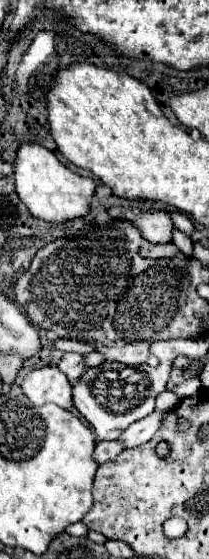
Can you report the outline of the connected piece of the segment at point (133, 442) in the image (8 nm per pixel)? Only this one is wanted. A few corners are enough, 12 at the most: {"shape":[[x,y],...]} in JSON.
{"shape":[[165,413],[135,421],[117,441],[125,449],[147,443]]}

